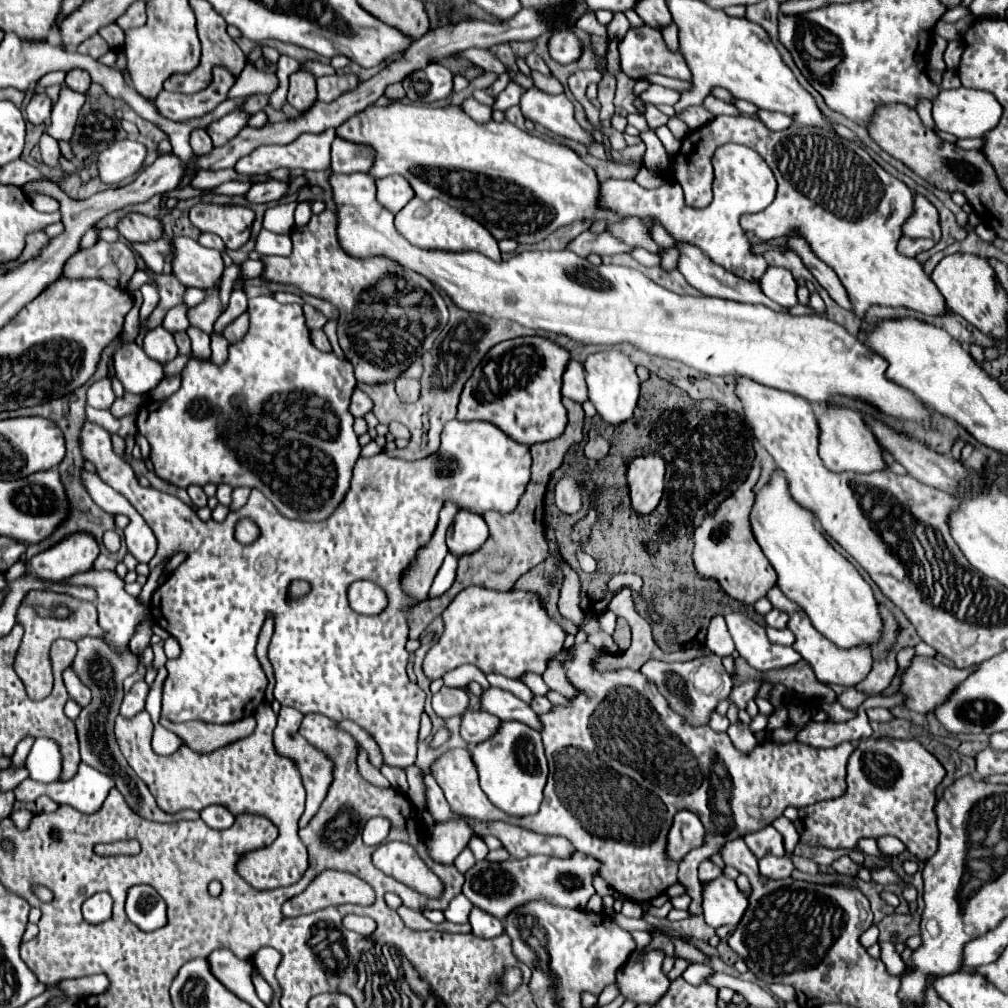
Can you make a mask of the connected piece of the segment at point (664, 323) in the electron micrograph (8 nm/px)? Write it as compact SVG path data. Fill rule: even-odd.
M330 174L330 186L336 202L336 234L342 250L354 258L374 258L384 256L390 258L408 270L414 270L428 278L436 288L444 290L450 300L462 308L476 314L486 314L490 318L504 318L518 322L526 328L546 330L564 334L582 344L620 344L630 342L640 350L672 360L680 360L686 366L692 366L704 374L726 376L740 374L752 378L770 388L778 388L784 392L792 392L800 398L806 398L812 404L828 406L834 396L848 396L852 400L862 400L874 408L878 408L886 416L896 416L900 420L918 422L922 426L930 426L930 410L926 404L914 396L910 390L894 384L886 378L888 362L882 360L880 354L866 348L862 340L846 332L840 324L822 318L822 316L790 316L778 314L766 306L742 304L722 298L708 296L678 296L652 280L648 280L642 272L624 268L624 266L594 266L586 258L562 250L562 252L538 252L526 250L512 256L508 262L494 262L478 252L442 252L442 250L424 250L406 242L394 228L394 212L386 210L376 200L376 180L370 174ZM572 276L584 276L586 286L578 284Z

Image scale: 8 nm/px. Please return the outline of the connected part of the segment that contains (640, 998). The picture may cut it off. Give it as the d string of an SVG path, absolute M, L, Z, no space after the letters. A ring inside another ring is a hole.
M644 950L644 954L618 970L616 984L622 994L636 1004L654 1004L668 990L670 982L662 972L664 954L660 950Z

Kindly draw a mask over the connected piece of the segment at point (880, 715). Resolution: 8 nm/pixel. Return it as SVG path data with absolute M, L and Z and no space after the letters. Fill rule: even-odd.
M875 707L867 710L867 716L870 721L887 722L893 719L891 712L882 707Z

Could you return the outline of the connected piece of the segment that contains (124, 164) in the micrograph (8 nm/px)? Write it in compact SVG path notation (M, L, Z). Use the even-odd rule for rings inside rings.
M120 140L108 146L98 156L100 180L108 186L116 186L122 180L134 176L144 162L146 148L136 140Z

